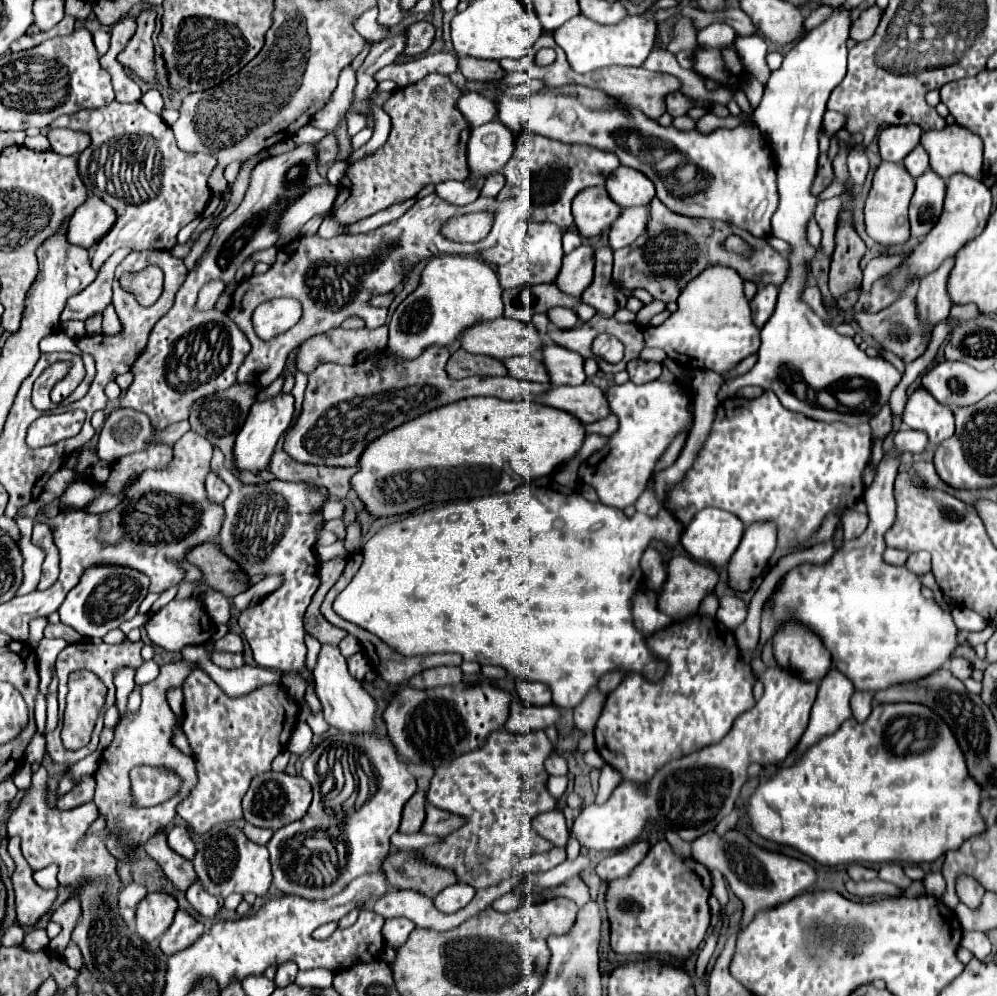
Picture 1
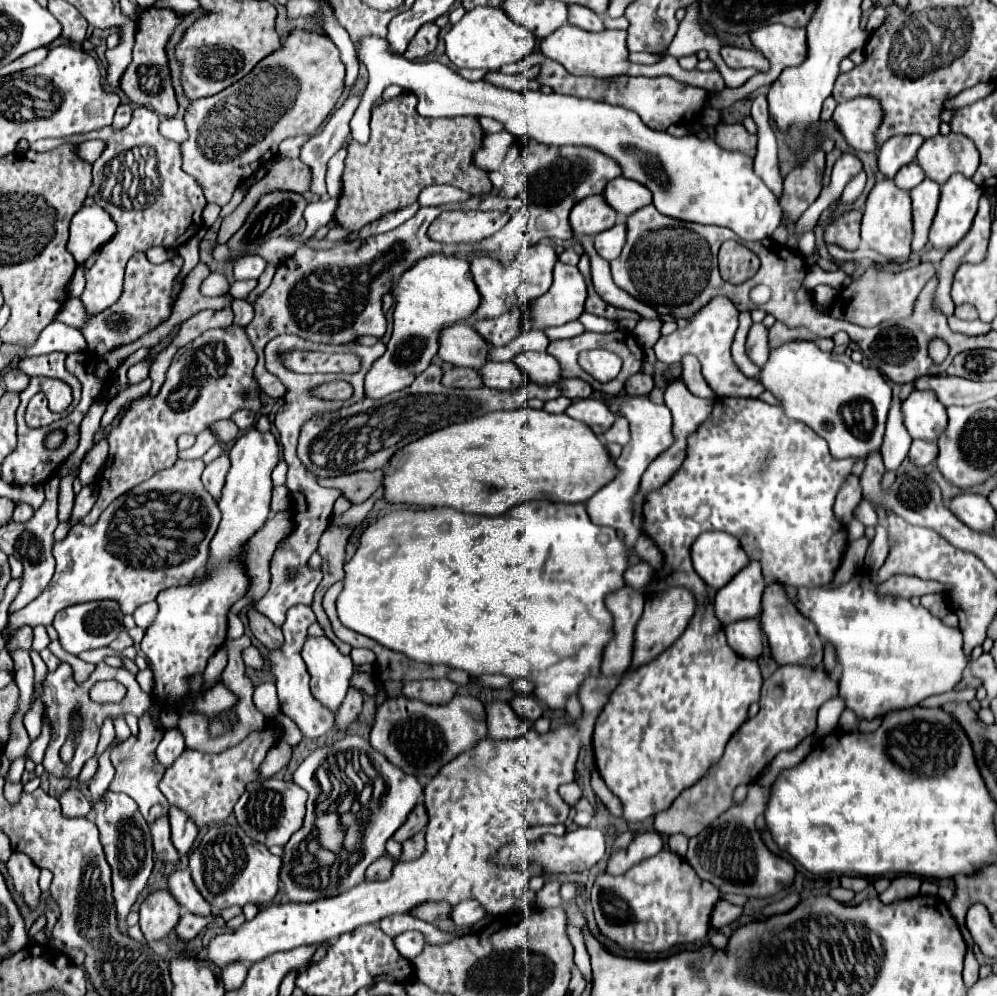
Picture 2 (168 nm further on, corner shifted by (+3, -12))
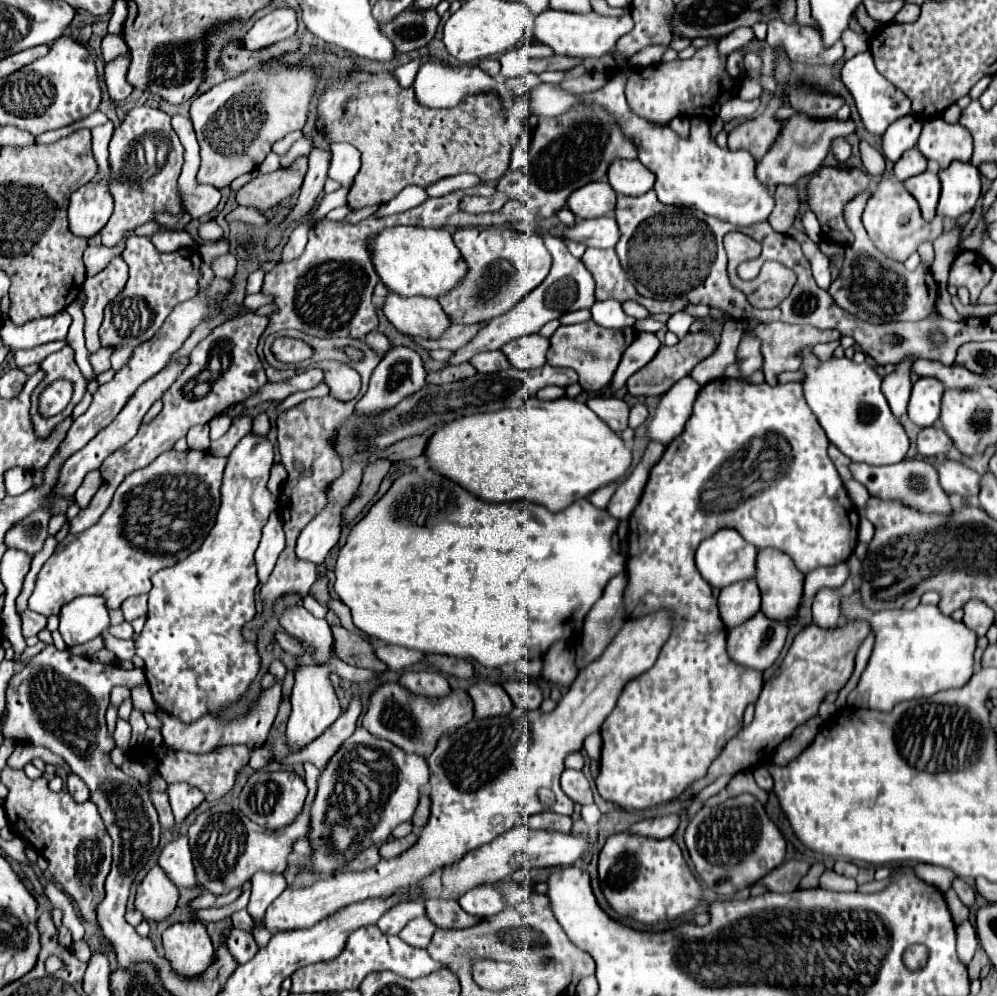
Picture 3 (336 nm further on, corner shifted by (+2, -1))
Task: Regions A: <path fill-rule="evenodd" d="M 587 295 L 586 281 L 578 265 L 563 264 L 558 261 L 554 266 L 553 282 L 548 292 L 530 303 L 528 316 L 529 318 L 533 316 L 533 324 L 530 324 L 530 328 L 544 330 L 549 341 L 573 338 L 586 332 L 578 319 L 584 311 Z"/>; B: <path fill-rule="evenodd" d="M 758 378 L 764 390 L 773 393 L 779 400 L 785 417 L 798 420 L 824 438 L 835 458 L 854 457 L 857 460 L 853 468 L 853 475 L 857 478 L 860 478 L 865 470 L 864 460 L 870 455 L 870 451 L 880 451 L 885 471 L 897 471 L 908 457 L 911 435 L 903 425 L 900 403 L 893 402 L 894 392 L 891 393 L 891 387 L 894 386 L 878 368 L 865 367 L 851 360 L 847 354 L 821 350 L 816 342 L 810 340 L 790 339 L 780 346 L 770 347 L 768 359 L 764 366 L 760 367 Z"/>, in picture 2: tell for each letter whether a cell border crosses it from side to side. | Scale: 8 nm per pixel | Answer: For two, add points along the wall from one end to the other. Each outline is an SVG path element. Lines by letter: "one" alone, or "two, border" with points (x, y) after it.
A: two, border (577, 320), (546, 326), (543, 329)
B: two, border (893, 402), (887, 412), (880, 450)

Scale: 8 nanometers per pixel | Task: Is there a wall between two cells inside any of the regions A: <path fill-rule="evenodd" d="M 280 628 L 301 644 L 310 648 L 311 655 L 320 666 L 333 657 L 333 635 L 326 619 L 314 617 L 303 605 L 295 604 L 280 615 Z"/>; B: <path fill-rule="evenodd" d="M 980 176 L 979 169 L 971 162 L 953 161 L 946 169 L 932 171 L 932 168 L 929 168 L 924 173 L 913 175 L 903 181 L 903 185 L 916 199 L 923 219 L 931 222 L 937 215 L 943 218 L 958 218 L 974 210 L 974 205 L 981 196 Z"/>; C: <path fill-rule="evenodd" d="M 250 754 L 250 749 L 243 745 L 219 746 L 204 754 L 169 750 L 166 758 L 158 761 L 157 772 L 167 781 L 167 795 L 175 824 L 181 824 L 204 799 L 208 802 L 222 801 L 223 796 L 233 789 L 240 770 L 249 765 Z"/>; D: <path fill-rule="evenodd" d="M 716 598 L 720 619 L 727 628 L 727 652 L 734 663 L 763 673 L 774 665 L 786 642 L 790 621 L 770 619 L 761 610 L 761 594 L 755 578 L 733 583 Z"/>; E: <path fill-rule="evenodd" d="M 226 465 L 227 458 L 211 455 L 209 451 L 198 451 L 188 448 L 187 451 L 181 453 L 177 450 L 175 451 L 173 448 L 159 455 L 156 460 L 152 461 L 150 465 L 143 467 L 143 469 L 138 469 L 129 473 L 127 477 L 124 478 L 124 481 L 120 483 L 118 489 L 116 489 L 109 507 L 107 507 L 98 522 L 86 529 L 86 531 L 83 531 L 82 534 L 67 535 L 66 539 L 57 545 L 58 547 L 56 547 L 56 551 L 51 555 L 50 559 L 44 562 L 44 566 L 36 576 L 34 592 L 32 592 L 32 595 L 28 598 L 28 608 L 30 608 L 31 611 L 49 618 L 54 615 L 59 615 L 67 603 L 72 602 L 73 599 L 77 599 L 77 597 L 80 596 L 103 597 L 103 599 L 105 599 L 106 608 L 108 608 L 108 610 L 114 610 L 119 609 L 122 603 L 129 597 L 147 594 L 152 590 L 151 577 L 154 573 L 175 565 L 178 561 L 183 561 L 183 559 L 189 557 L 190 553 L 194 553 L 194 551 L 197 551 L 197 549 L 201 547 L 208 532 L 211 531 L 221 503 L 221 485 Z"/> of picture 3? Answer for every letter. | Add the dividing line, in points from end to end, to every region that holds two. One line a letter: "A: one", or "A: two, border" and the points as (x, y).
A: one
B: two, border (936, 170), (940, 184), (936, 206), (938, 214)
C: two, border (168, 784), (172, 781), (185, 781), (196, 786), (205, 798)
D: two, border (760, 611), (743, 622), (727, 630)
E: one

